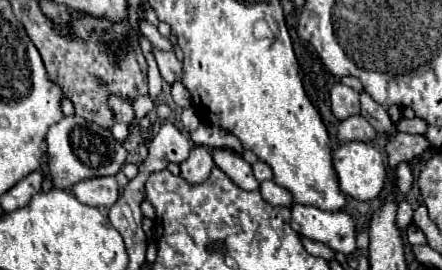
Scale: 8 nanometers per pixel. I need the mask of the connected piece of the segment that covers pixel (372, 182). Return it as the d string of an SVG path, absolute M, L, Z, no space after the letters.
M362 141L344 143L334 151L334 171L342 193L358 201L378 197L386 181L386 163L382 153Z

